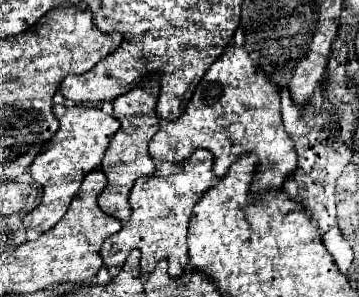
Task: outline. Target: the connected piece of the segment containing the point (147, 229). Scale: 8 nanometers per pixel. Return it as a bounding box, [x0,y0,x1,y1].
[101,150,213,278]

